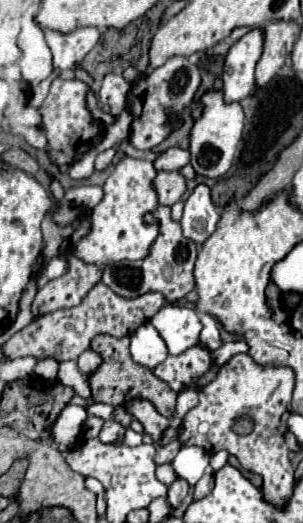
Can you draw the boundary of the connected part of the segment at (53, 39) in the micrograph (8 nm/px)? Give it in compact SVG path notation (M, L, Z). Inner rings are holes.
M45 28L45 38L53 52L53 70L55 74L61 74L65 70L73 70L77 64L83 62L89 50L97 44L99 30L77 28L71 34L59 34L55 30Z

